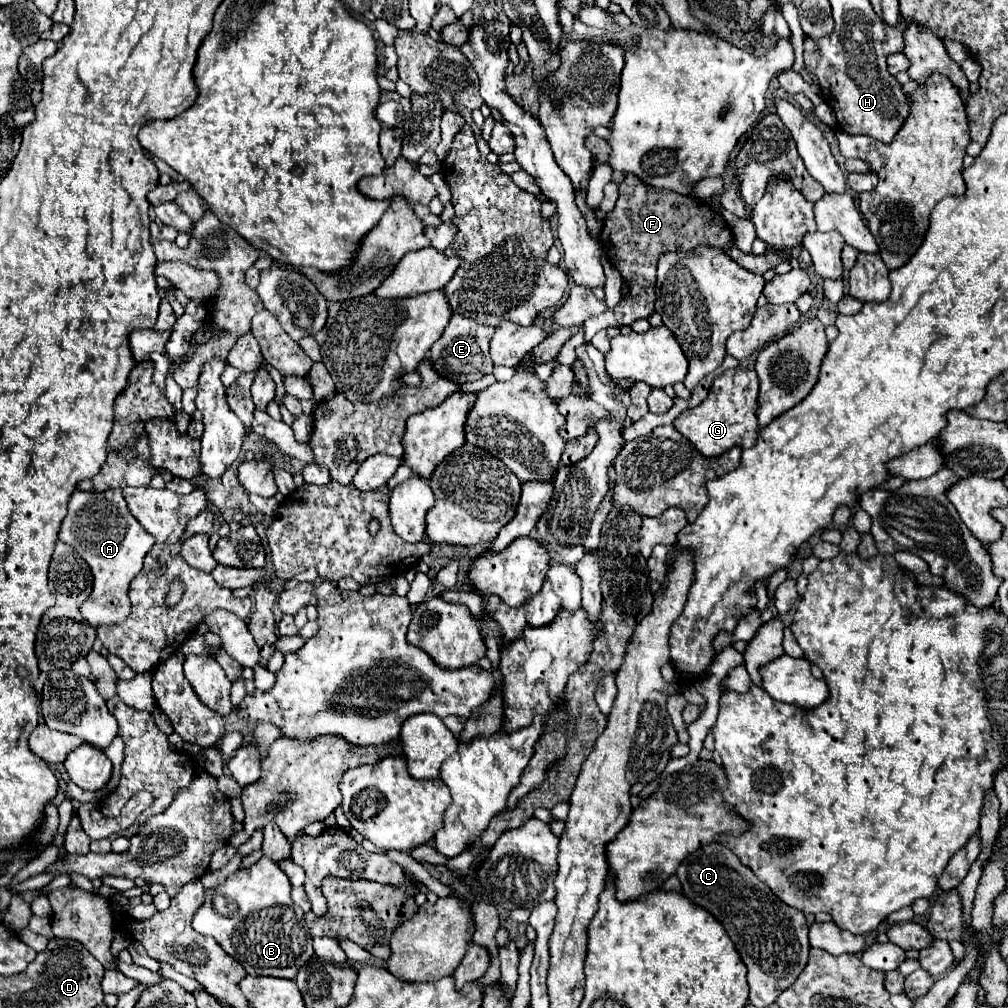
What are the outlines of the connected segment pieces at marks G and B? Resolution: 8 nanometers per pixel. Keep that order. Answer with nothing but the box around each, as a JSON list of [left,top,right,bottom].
[[674,370,758,456],[192,858,314,978]]

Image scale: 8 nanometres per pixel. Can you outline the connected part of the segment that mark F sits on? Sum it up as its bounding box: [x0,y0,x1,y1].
[584,174,732,342]

